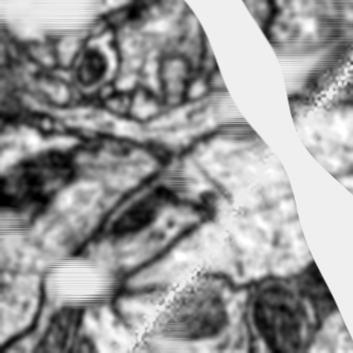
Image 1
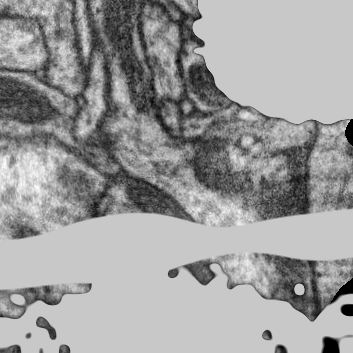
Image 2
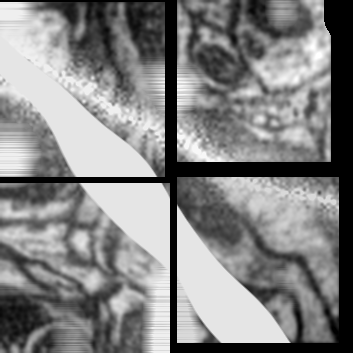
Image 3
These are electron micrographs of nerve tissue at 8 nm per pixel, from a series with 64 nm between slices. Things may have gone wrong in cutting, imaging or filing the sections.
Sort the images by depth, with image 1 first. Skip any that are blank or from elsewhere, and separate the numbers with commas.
1, 2, 3

